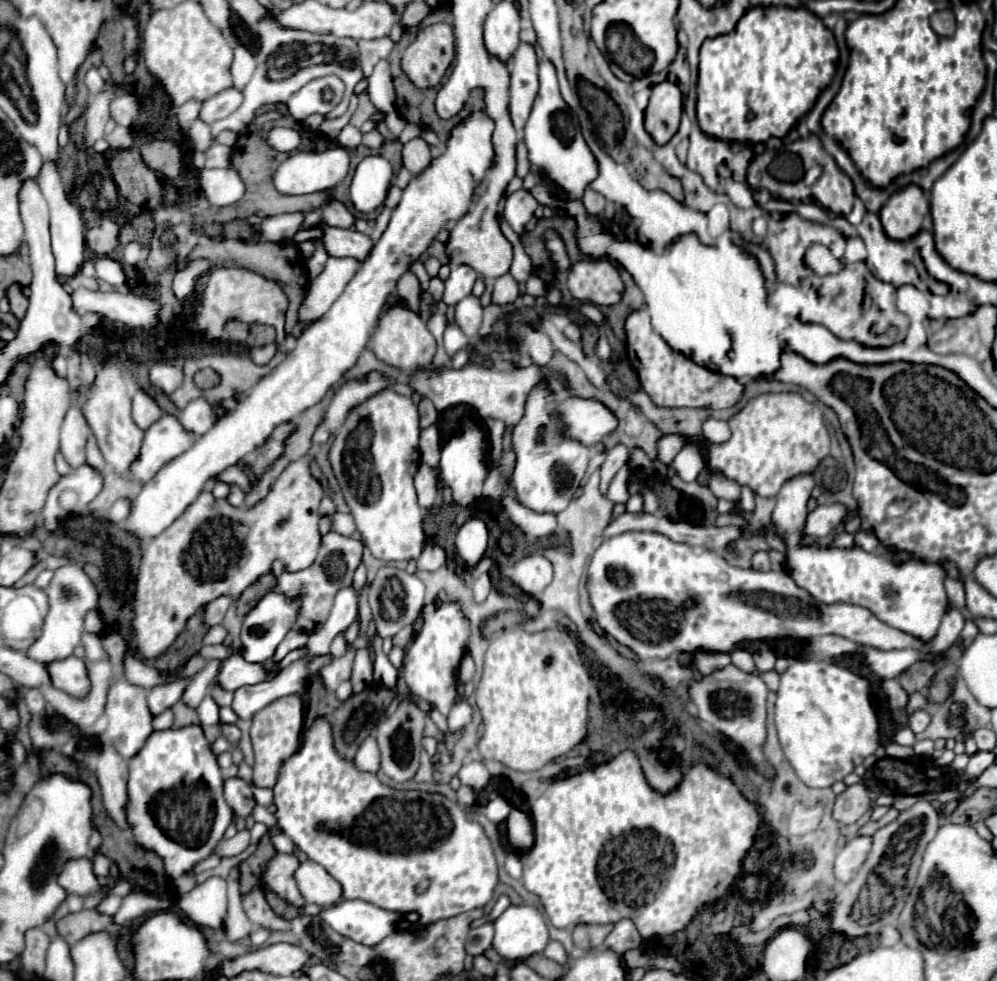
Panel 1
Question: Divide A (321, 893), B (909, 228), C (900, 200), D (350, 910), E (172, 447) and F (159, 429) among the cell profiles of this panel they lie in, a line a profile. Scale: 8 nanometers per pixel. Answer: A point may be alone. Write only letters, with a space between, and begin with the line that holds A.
A
B C
D
E F

